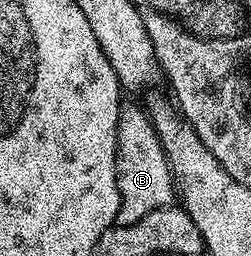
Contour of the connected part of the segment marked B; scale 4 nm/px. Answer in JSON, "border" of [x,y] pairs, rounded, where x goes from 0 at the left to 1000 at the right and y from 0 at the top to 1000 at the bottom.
{"border":[[[490,414],[470,461],[462,691],[486,816],[470,828],[466,867],[486,879],[542,871],[622,816],[681,805],[701,777],[693,680],[677,672],[677,637],[661,625],[614,484],[602,480],[594,445],[562,414],[550,418]]]}

